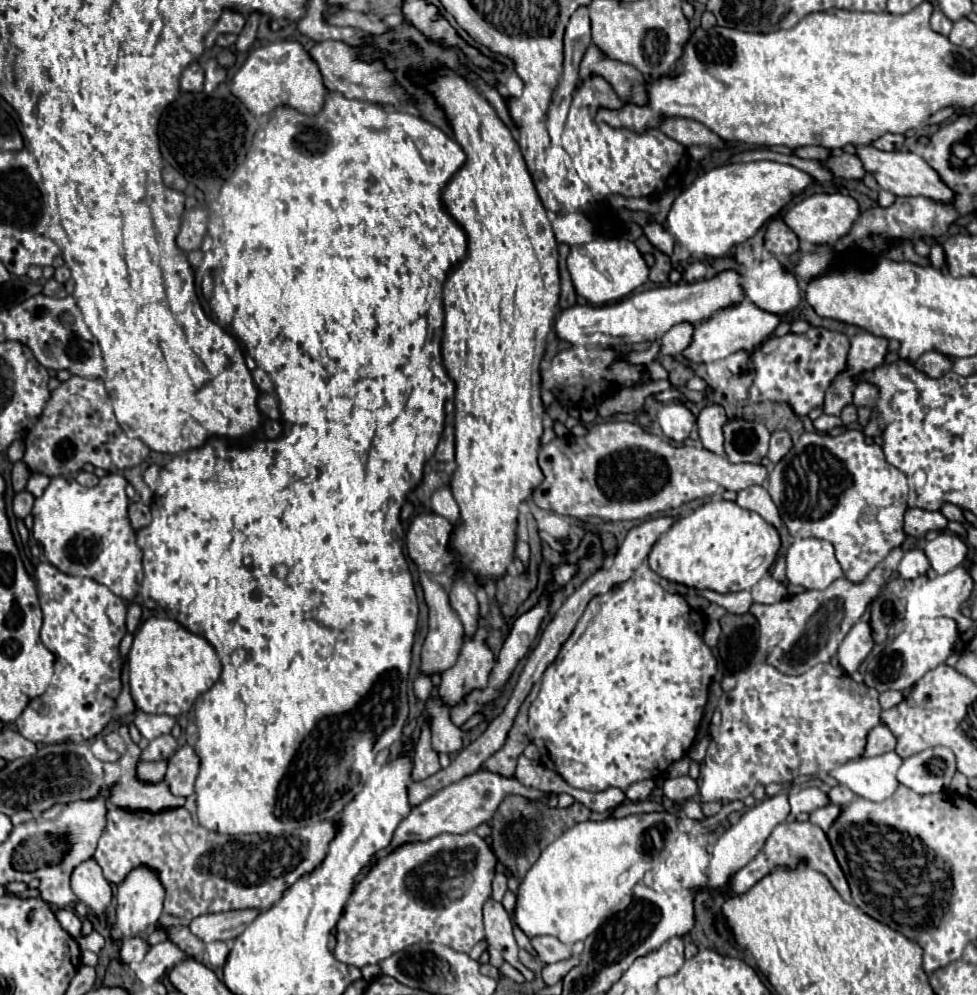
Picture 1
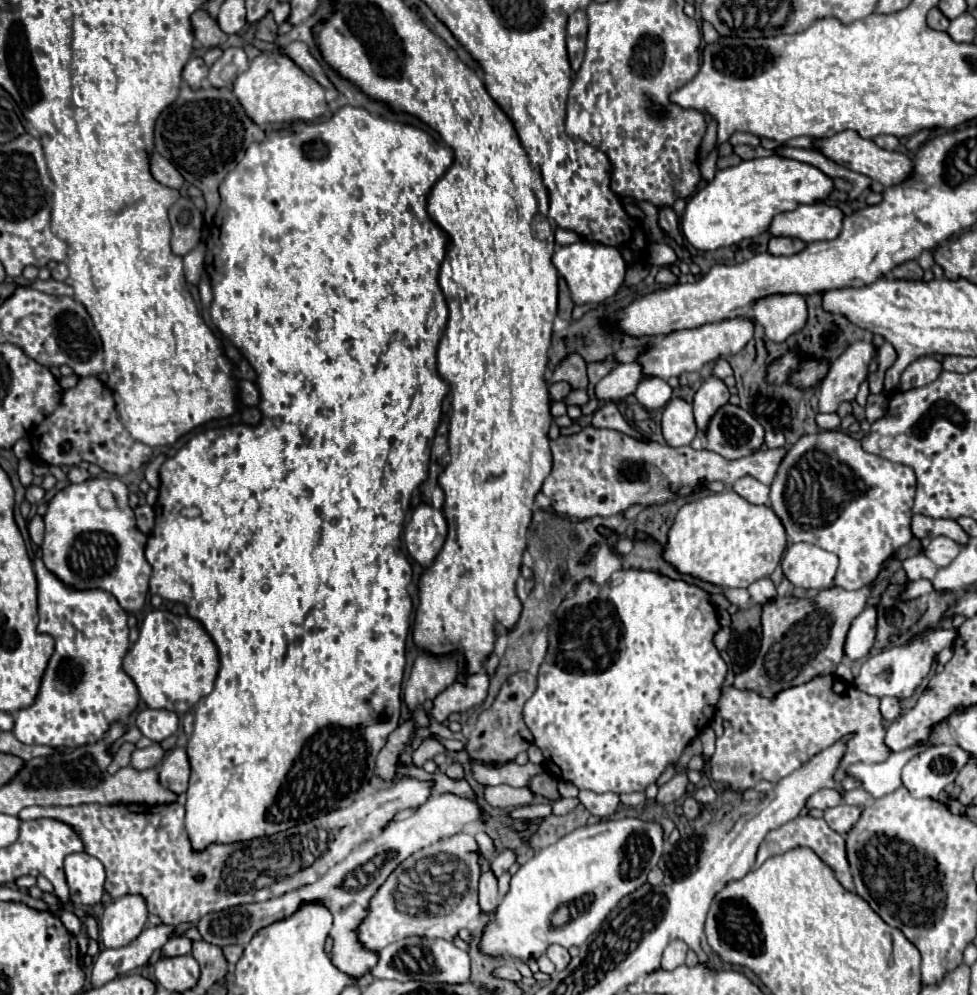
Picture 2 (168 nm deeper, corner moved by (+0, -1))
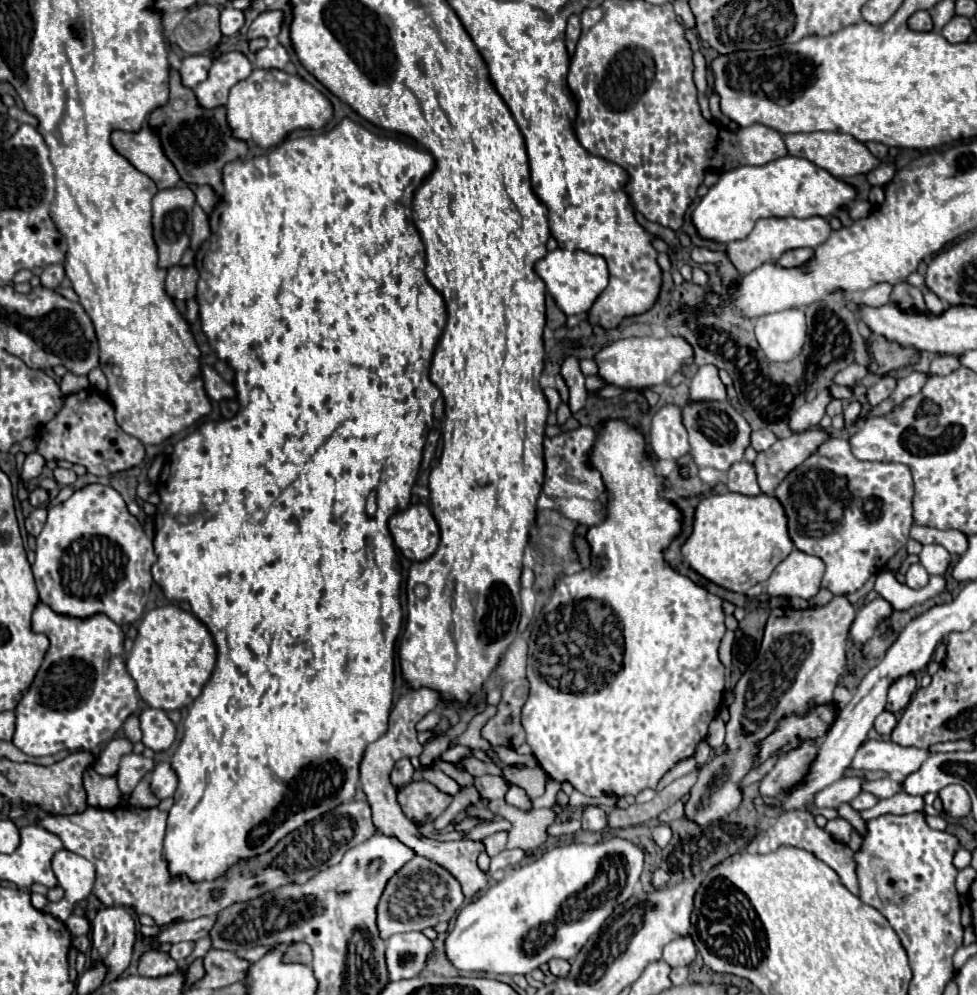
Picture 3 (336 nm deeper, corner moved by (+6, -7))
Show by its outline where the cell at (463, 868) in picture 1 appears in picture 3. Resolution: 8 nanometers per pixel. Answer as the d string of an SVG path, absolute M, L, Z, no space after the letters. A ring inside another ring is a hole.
M416 855L388 881L380 897L376 919L380 939L390 939L392 935L408 931L424 931L442 921L450 921L456 917L462 905L464 905L464 893L456 877L448 873L442 865Z

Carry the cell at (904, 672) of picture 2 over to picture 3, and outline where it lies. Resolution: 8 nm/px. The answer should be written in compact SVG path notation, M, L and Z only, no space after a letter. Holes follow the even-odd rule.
M908 673L908 675L904 675L904 677L898 677L898 679L890 685L890 689L888 689L886 711L890 711L890 713L902 711L902 709L908 705L908 701L910 701L912 693L916 691L916 687L918 687L918 681L916 681L916 675L914 675L914 673Z

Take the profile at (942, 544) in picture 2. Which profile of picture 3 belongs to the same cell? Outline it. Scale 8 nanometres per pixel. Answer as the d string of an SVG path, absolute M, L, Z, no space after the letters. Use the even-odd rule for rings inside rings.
M924 545L918 557L930 575L944 575L952 563L950 553L942 545Z

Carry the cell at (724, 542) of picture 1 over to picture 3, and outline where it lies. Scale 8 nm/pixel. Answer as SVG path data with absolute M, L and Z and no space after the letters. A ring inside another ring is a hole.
M722 493L722 495L710 495L704 497L694 513L692 533L682 543L682 559L704 579L736 593L746 593L756 583L764 583L774 567L788 557L788 553L794 549L790 537L788 537L788 519L784 517L784 509L780 509L780 503L776 497L744 497L740 493Z

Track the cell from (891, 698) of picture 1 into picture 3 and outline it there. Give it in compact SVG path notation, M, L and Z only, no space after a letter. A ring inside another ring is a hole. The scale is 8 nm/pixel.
M882 711L882 713L876 717L874 729L876 729L880 735L890 735L894 727L896 727L896 717L894 717L890 711Z

